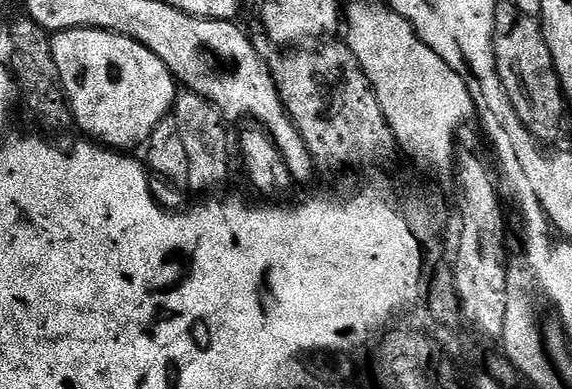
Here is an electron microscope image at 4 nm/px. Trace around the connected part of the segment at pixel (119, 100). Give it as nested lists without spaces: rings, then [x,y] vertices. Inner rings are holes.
[[[61,30],[52,37],[51,43],[71,104],[74,125],[80,126],[88,139],[112,150],[131,152],[138,142],[146,143],[161,120],[172,113],[177,99],[175,77],[158,56],[137,40],[107,30]]]

